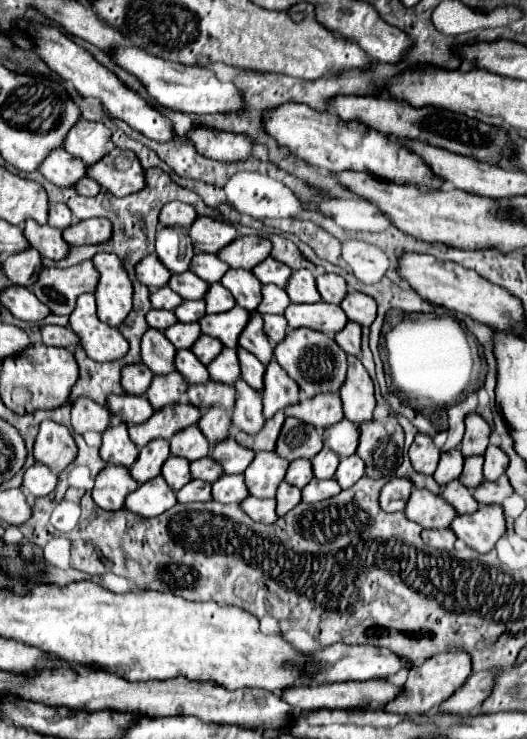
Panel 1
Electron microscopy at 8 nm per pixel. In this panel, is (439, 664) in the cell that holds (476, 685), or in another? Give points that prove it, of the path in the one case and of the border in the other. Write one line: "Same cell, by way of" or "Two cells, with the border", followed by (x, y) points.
Two cells, with the border (435, 710), (437, 706), (440, 706), (440, 703), (451, 697), (456, 692), (456, 689), (459, 689), (464, 684), (464, 681), (467, 681), (471, 673)

